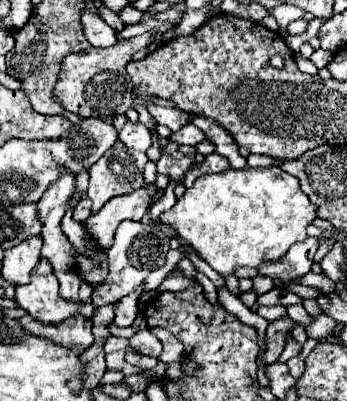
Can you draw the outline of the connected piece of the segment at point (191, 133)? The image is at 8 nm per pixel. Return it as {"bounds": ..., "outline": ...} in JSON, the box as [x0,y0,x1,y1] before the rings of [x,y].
{"bounds":[171,125,205,145],"outline":[[[185,125],[181,127],[177,133],[171,133],[171,141],[177,141],[177,143],[183,143],[183,145],[197,145],[199,141],[205,141],[205,135],[203,131],[199,131],[195,125]]]}

